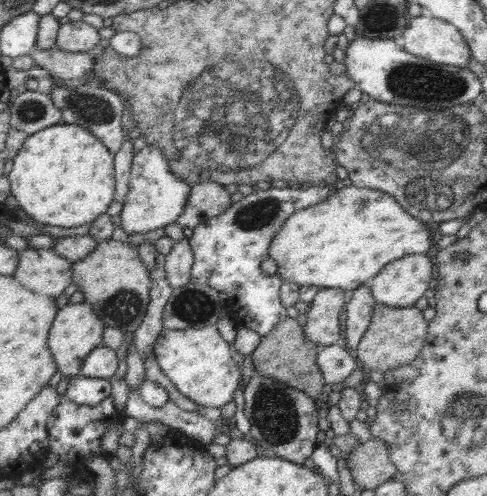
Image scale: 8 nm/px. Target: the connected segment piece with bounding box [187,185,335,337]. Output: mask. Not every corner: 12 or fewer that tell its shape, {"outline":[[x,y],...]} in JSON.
{"outline":[[333,186],[257,190],[193,228],[193,284],[227,294],[235,328],[286,316],[262,272],[272,237]]}

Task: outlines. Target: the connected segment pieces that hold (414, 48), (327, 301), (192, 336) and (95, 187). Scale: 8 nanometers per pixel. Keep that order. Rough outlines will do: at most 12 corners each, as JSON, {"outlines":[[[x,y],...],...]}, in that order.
{"outlines":[[[431,15],[402,31],[410,54],[466,68],[471,50],[462,33]],[[321,287],[309,303],[305,337],[339,344],[343,288]],[[215,325],[163,328],[153,354],[201,407],[232,402],[241,372]],[[76,124],[28,135],[9,173],[41,224],[112,204],[114,158]]]}

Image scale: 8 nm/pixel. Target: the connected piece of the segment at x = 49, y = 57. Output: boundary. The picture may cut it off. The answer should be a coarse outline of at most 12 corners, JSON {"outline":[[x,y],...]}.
{"outline":[[52,46],[29,54],[52,78],[72,80],[90,74],[92,52]]}

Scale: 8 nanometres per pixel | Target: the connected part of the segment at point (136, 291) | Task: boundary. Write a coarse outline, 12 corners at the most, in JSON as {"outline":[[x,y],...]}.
{"outline":[[99,241],[71,282],[104,326],[131,335],[150,271],[130,243]]}

